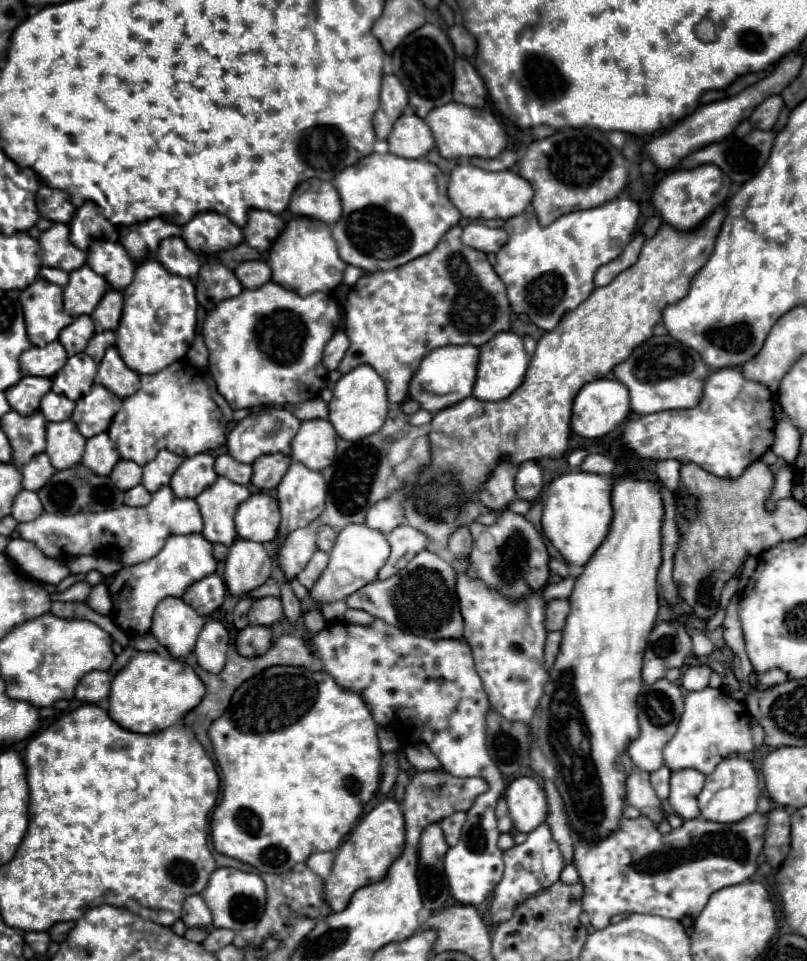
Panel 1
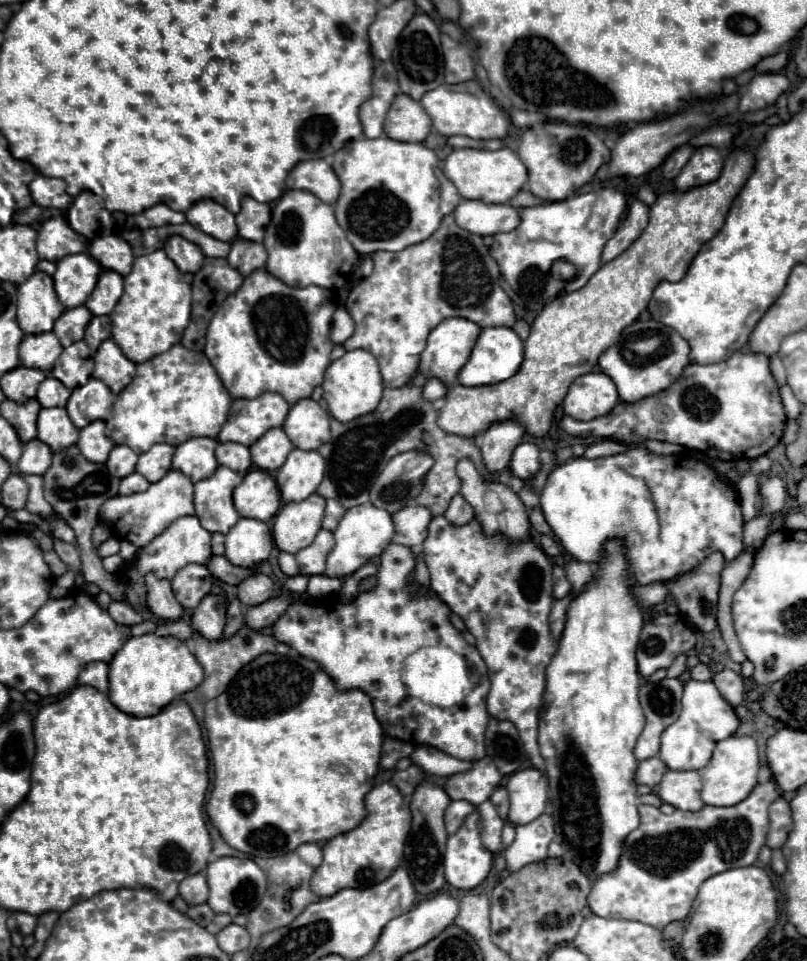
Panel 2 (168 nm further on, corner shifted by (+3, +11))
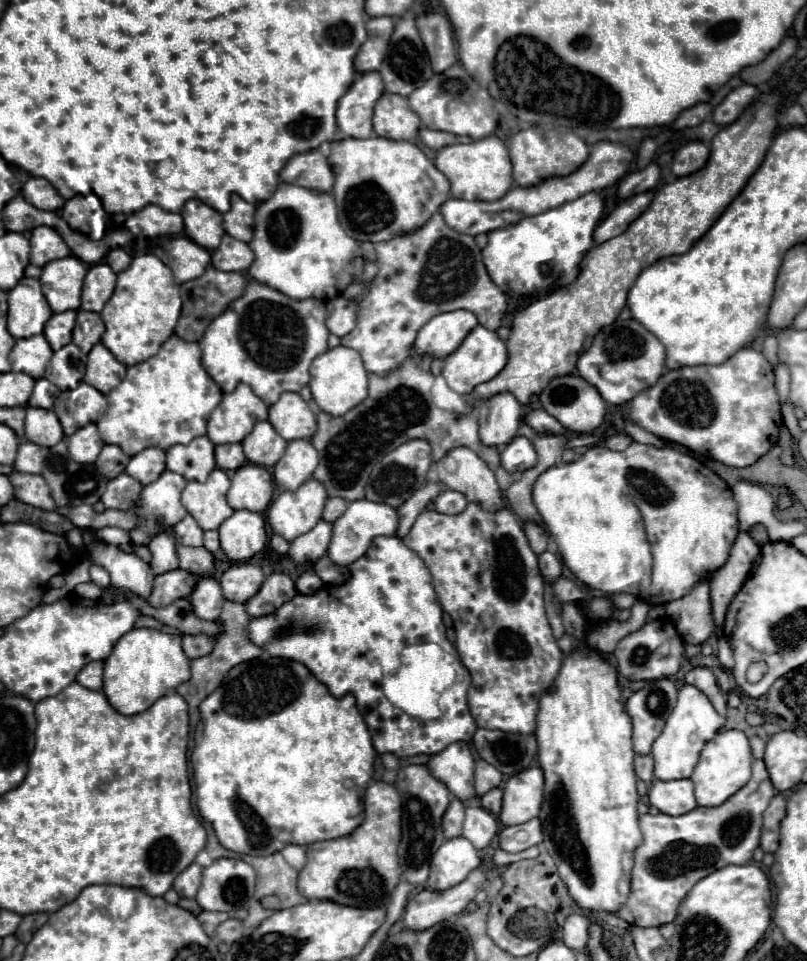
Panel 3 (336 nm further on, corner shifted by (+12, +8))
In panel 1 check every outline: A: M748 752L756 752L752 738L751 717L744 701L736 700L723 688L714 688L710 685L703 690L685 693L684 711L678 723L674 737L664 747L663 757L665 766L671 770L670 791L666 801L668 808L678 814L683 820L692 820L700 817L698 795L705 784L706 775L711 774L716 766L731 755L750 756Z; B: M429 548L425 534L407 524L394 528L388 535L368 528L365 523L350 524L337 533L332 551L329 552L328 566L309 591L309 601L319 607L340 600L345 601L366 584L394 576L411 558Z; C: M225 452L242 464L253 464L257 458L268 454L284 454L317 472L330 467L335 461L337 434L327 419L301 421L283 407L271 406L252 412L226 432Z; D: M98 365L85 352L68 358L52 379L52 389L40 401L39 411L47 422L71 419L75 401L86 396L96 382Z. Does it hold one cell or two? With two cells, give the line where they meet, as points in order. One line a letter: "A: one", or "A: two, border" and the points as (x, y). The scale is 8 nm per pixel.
A: two, border (671, 771), (692, 767), (705, 775)
B: two, border (386, 535), (390, 553), (377, 571), (377, 578)
C: two, border (302, 421), (290, 442), (291, 456)
D: two, border (50, 391), (61, 393), (74, 401)

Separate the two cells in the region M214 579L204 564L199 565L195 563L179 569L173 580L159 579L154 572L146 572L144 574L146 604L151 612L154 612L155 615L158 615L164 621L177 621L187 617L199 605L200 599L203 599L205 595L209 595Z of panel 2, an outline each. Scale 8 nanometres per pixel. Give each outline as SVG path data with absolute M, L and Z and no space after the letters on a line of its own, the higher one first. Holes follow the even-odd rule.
M193 563L179 569L170 580L176 602L185 608L187 614L193 612L200 599L211 592L214 579L204 564Z
M146 572L144 586L146 588L146 604L155 615L166 622L174 622L187 617L185 608L180 607L179 602L175 600L170 580L159 579L154 572Z

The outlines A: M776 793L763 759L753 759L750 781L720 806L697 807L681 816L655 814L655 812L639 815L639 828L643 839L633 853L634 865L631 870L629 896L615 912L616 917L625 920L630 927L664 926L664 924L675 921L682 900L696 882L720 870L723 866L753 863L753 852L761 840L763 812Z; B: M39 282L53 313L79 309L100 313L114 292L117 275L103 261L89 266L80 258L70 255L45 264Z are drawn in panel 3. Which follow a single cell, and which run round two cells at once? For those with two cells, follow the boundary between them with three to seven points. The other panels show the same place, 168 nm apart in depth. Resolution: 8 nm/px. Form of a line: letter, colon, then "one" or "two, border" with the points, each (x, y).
A: one
B: two, border (90, 266), (83, 277), (80, 308)

